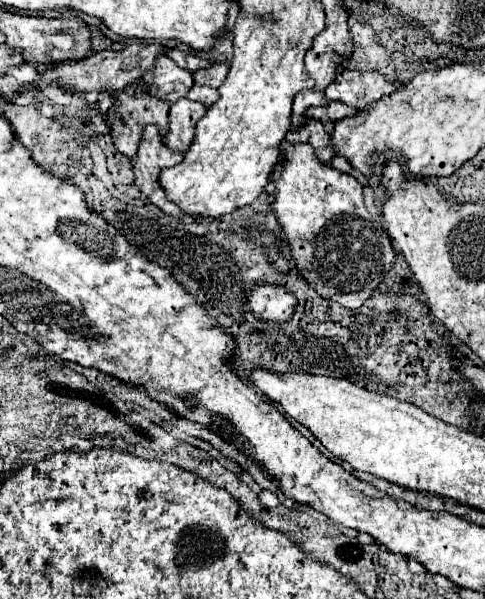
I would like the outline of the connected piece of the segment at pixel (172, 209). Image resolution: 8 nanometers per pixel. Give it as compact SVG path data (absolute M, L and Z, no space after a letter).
M145 126L145 138L141 140L141 150L137 158L133 158L135 184L155 206L159 206L165 214L173 218L185 218L185 212L177 204L169 202L165 190L161 190L159 174L165 168L177 166L181 160L183 156L179 152L169 150L161 142L161 138L157 138L157 130L153 130L153 126Z

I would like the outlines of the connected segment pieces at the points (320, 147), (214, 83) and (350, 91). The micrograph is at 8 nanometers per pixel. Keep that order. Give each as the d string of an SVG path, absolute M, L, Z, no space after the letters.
M309 120L301 130L289 130L285 140L289 144L301 144L301 142L311 144L317 152L317 158L325 164L329 164L337 156L331 144L331 136L323 130L323 124L317 120Z
M211 64L209 68L203 68L203 70L193 72L193 80L195 80L195 84L199 84L199 86L219 88L219 86L223 84L227 72L229 72L229 66L227 66L227 64Z
M341 66L335 82L327 90L327 98L361 110L369 102L393 94L393 90L395 86L389 84L379 72L359 72Z

